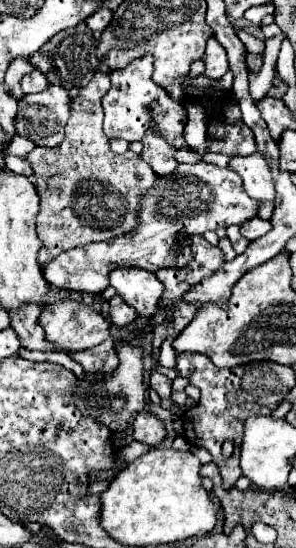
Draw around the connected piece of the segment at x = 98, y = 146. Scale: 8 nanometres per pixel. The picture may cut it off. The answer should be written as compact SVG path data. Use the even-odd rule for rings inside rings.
M95 73L89 85L80 88L79 95L71 99L71 121L65 125L65 139L53 149L35 147L25 157L33 167L33 175L37 179L35 189L41 199L41 211L37 213L37 237L43 243L39 251L39 265L45 265L63 249L73 249L95 241L109 241L135 229L139 223L137 217L141 209L141 199L159 179L157 173L147 163L143 163L139 155L131 151L117 155L109 149L109 141L103 131L103 107L101 107L101 97L107 93L107 87L111 87L109 75Z

